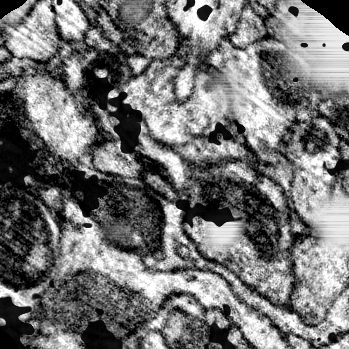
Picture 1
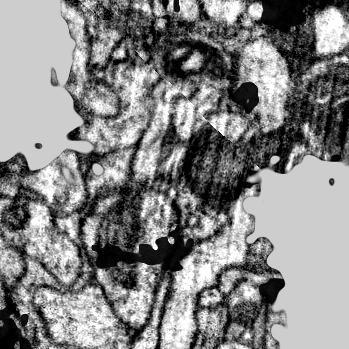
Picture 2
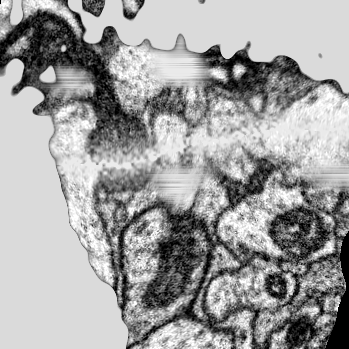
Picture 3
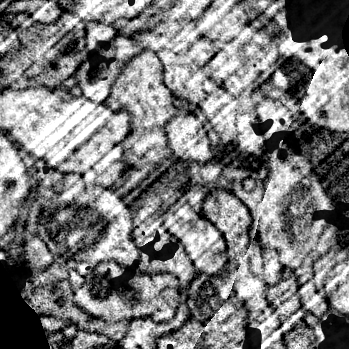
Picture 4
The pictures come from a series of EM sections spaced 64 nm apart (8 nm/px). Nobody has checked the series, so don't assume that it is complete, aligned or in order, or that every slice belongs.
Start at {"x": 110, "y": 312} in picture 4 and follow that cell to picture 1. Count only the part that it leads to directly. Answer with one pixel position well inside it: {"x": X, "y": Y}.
{"x": 311, "y": 152}

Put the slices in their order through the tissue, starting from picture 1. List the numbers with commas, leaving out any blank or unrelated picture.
1, 2, 3, 4

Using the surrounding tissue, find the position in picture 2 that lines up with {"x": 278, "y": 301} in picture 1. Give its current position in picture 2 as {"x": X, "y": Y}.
{"x": 144, "y": 319}

